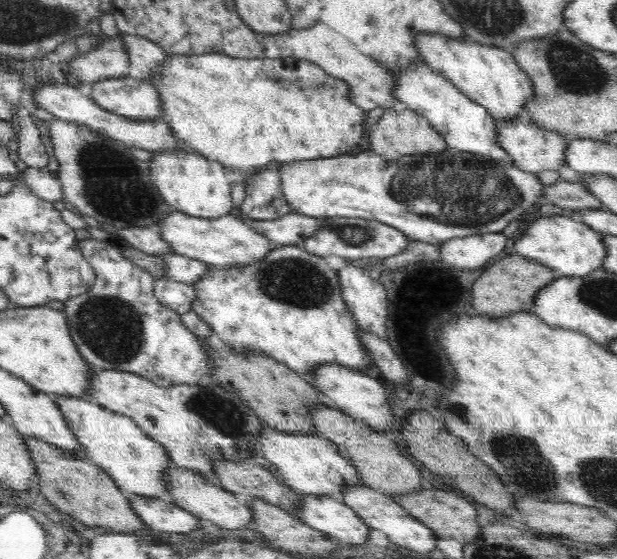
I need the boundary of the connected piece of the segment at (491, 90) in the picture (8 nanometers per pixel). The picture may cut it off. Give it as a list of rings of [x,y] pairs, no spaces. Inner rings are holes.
[[[423,33],[414,36],[416,49],[423,62],[442,74],[449,82],[476,103],[486,107],[497,119],[514,119],[524,110],[524,104],[534,98],[534,84],[509,50],[486,46],[470,40],[454,40],[440,34]]]

